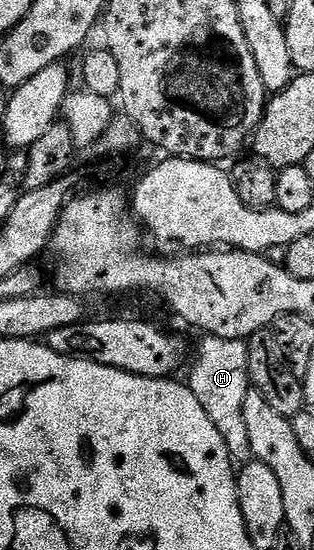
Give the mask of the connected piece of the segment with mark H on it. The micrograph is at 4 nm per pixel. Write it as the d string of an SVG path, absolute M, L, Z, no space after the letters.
M205 335L198 345L197 360L189 371L187 385L199 397L199 405L219 429L234 464L244 465L253 459L251 440L247 438L247 425L243 422L243 401L251 389L249 382L249 345L244 339L224 339Z

